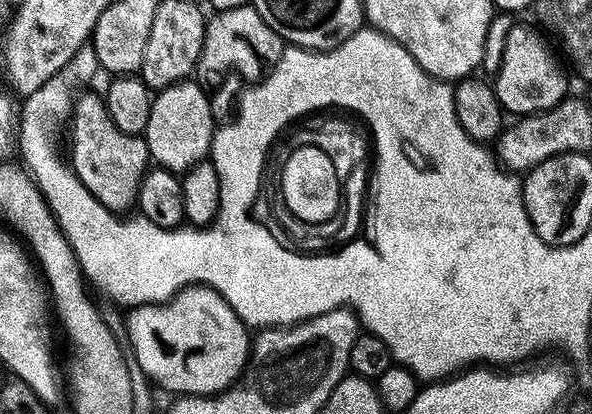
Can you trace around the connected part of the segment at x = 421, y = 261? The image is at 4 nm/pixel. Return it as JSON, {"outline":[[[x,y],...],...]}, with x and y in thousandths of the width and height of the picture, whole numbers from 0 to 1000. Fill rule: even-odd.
{"outline":[[[615,65],[595,94],[588,94],[588,104],[581,104],[573,118],[559,118],[556,128],[485,116],[470,164],[448,196],[410,222],[399,266],[399,287],[377,300],[363,319],[358,394],[372,423],[375,488],[368,527],[353,548],[272,553],[238,519],[215,529],[182,510],[182,500],[176,500],[176,490],[169,490],[169,481],[162,481],[155,461],[142,452],[123,406],[117,396],[105,399],[98,382],[98,350],[90,331],[91,273],[117,275],[125,261],[125,220],[132,210],[132,196],[155,184],[159,174],[166,176],[167,167],[159,116],[137,118],[105,176],[74,200],[68,220],[42,237],[34,263],[34,319],[27,331],[27,350],[30,360],[37,357],[41,406],[64,444],[64,459],[76,471],[105,565],[125,599],[128,626],[137,635],[139,657],[150,686],[167,688],[196,734],[208,737],[213,751],[236,746],[243,737],[279,737],[299,708],[309,708],[316,693],[329,688],[363,698],[389,734],[392,751],[399,751],[405,773],[429,800],[481,795],[590,742],[603,756],[605,773],[623,802],[652,824],[660,865],[677,889],[693,894],[713,925],[747,925],[796,886],[875,886],[894,874],[889,870],[910,860],[902,845],[902,698],[916,698],[912,688],[919,669],[949,669],[949,659],[966,645],[966,621],[959,621],[963,592],[941,601],[936,592],[919,587],[919,577],[905,568],[902,541],[889,507],[883,440],[870,420],[845,403],[836,372],[823,353],[809,350],[780,314],[767,275],[767,215],[755,198],[718,176],[709,152],[703,152],[698,133],[676,104],[650,89],[630,65]]]}

